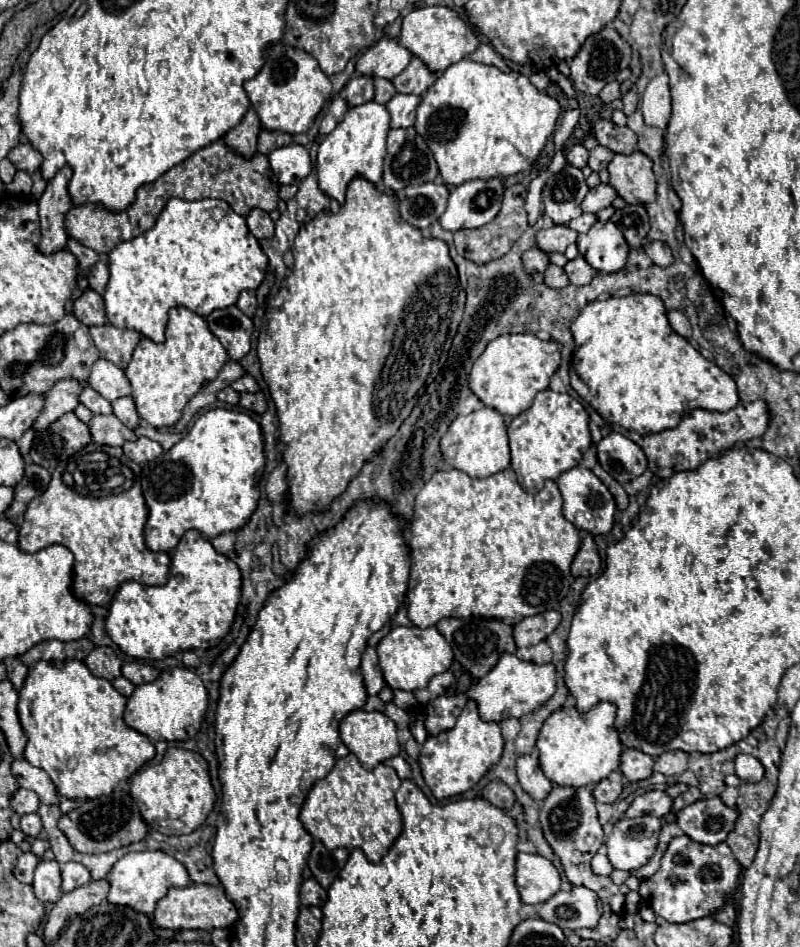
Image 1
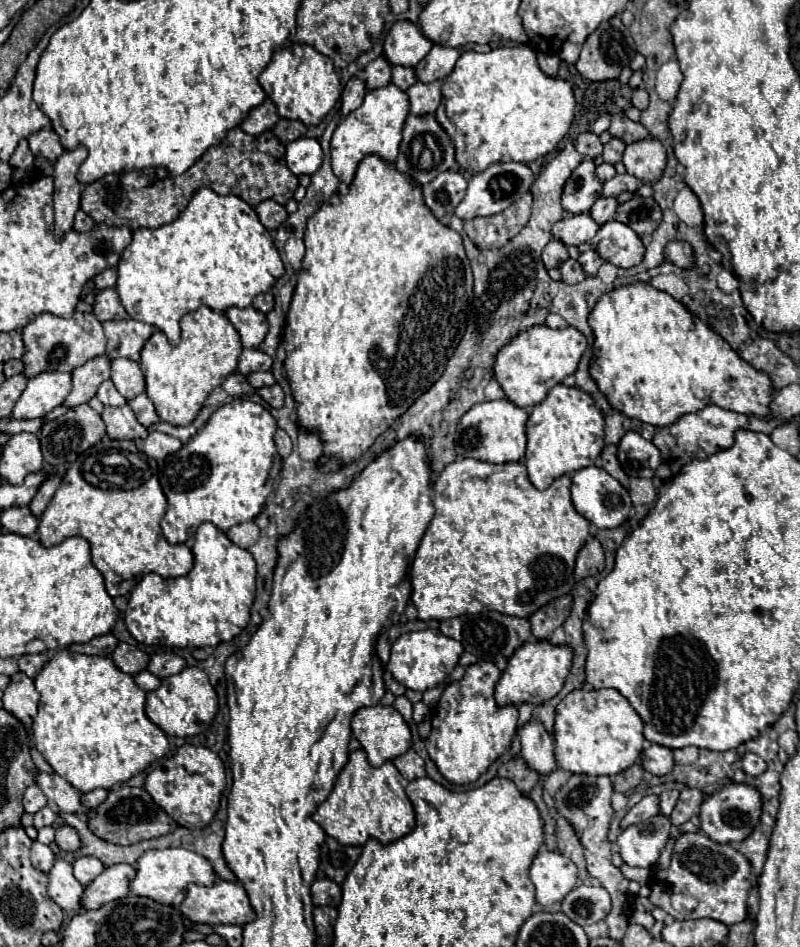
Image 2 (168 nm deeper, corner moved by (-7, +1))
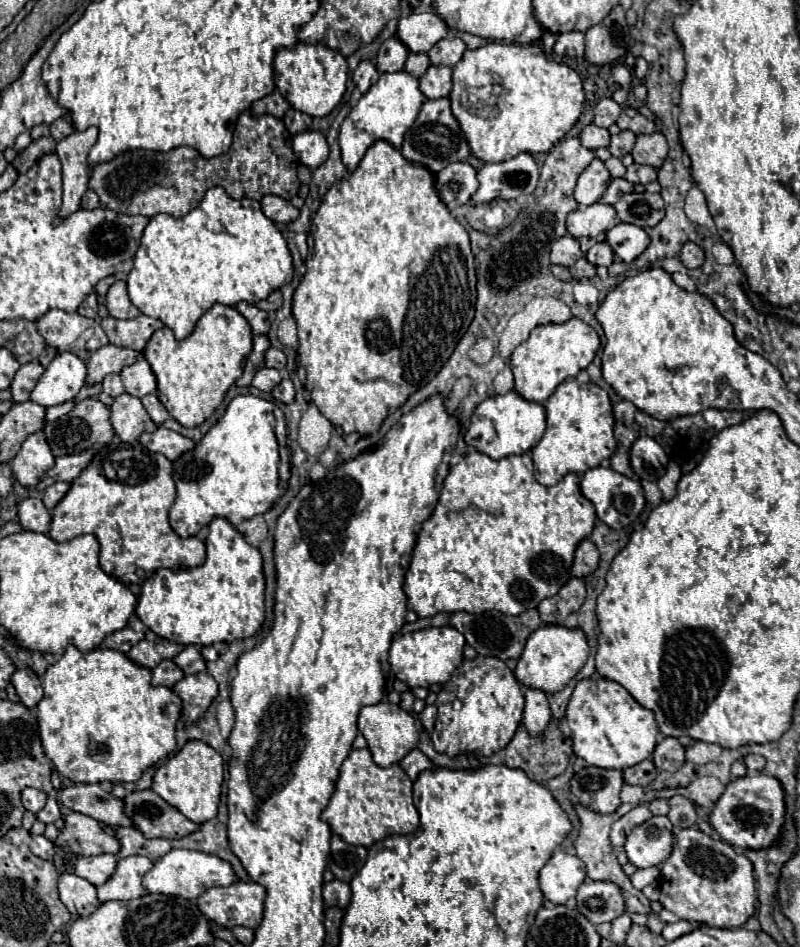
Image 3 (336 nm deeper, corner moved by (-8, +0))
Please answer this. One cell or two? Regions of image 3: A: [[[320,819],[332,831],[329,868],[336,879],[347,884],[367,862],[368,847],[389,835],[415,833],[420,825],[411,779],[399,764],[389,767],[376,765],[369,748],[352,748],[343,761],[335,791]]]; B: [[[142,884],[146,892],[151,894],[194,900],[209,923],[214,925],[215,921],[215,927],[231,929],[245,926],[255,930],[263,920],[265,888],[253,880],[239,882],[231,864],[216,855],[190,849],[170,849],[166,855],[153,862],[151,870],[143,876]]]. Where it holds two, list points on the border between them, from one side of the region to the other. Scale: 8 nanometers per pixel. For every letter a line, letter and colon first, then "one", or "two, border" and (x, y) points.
A: two, border (332, 834), (337, 834), (350, 844), (367, 848)
B: two, border (236, 880), (225, 885), (211, 886), (194, 900)

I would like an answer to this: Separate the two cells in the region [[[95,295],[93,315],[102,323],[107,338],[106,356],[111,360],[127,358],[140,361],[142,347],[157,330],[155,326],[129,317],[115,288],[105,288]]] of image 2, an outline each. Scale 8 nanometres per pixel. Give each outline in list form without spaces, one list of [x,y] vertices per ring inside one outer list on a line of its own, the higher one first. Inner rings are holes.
[[[105,288],[95,293],[93,315],[100,323],[107,320],[129,319],[129,314],[121,304],[118,291],[115,288]]]
[[[132,317],[124,320],[107,320],[102,326],[107,338],[105,354],[111,360],[127,358],[140,361],[142,347],[157,330],[152,324],[133,320]]]

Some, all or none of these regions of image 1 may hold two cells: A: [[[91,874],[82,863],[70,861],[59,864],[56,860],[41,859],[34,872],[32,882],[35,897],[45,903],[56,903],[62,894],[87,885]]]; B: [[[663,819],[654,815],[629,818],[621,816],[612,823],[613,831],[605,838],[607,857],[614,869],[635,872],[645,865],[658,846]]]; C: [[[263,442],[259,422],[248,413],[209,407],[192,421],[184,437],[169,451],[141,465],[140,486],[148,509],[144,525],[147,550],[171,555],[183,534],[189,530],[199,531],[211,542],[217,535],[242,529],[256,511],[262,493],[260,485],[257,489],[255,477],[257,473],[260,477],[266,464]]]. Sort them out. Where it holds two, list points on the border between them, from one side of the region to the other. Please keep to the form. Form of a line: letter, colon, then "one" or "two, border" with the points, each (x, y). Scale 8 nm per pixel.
A: two, border (60, 864), (60, 888), (62, 893)
B: one
C: one

